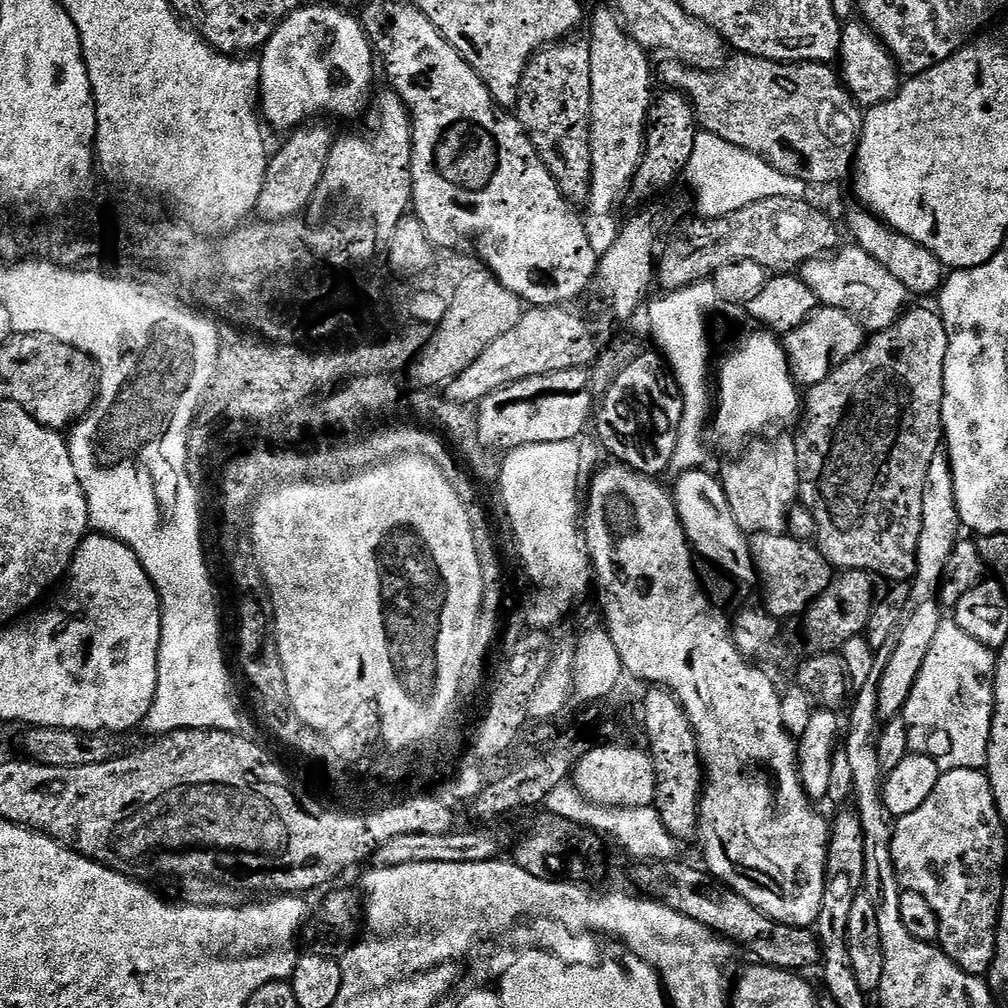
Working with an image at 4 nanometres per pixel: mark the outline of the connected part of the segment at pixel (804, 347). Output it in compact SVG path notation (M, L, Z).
M820 306L804 324L792 329L789 335L789 363L793 377L800 386L822 383L833 368L845 364L854 354L863 350L870 339L870 332L864 329L855 311L844 306Z

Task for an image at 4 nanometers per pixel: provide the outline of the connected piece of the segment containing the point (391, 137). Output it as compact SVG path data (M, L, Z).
M396 92L386 95L380 102L382 118L378 130L373 134L348 134L339 135L332 146L329 160L326 162L322 178L317 186L312 203L310 203L309 213L320 215L326 206L338 194L348 194L354 196L355 200L371 215L374 215L376 223L383 229L391 229L395 223L399 223L407 215L407 208L411 207L413 192L412 176L412 116L403 100L403 97Z

